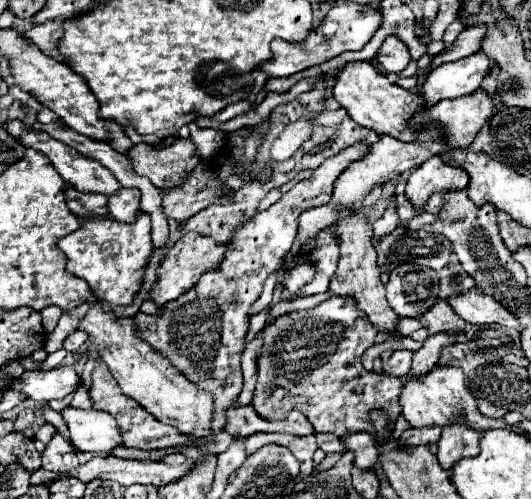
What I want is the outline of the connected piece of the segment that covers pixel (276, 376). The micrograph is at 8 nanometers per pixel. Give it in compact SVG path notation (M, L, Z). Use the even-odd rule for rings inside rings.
M330 297L328 301L320 303L314 309L308 311L294 311L280 315L272 319L268 325L264 325L262 337L262 349L256 355L256 367L258 367L258 383L252 397L252 407L256 413L270 421L286 419L286 415L292 409L298 409L306 405L306 419L314 425L316 433L334 433L338 437L366 431L370 435L376 435L372 421L368 423L368 417L372 411L384 411L388 419L388 435L394 431L394 423L402 411L398 399L400 391L404 387L404 379L386 377L380 373L368 373L362 367L362 355L368 347L374 345L376 329L372 323L368 323L368 317L352 303L352 299L340 299Z

